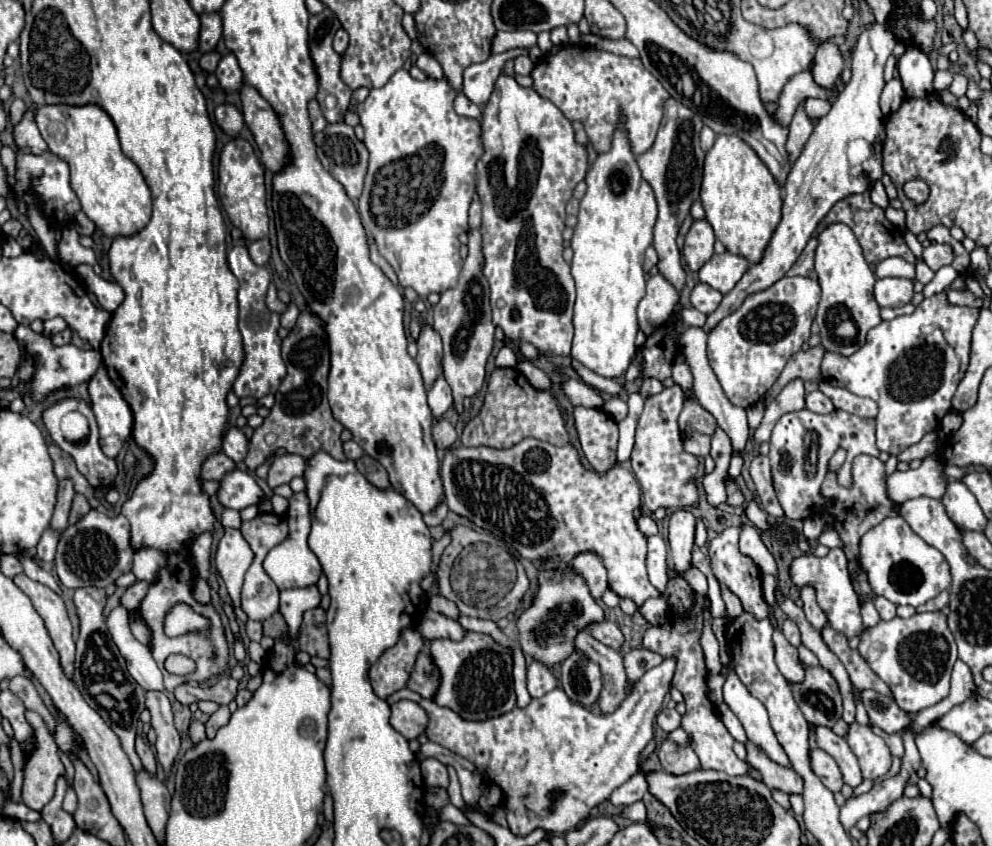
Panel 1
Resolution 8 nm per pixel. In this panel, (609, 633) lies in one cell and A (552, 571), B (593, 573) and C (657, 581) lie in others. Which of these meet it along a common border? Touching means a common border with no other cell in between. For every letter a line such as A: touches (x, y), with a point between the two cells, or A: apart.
A: touches (595, 621)
B: apart
C: apart

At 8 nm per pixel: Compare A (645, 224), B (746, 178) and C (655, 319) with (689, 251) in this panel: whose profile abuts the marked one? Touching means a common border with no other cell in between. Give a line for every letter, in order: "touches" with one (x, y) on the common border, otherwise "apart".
A: apart
B: touches (711, 227)
C: apart

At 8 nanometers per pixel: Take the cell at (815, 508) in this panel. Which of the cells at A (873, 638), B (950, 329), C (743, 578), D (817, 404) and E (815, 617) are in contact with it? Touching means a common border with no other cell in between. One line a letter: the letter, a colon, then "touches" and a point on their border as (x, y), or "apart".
A: apart
B: touches (875, 436)
C: apart
D: touches (819, 413)
E: apart

